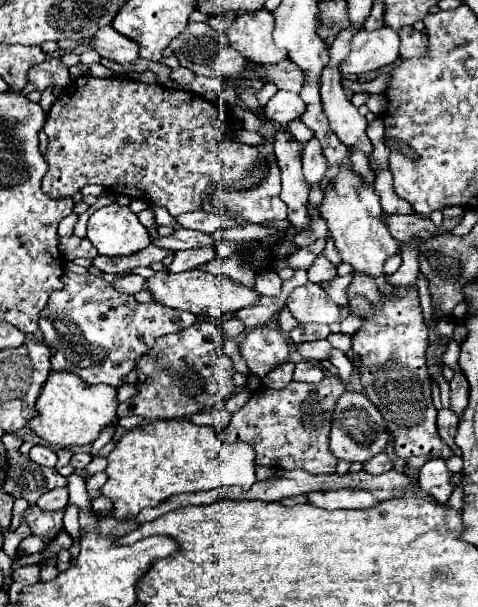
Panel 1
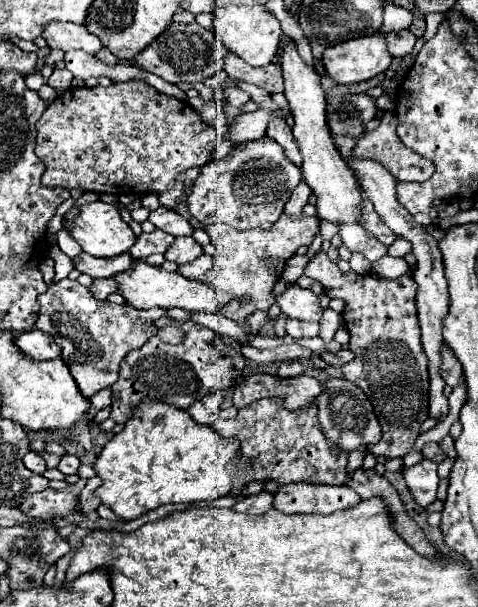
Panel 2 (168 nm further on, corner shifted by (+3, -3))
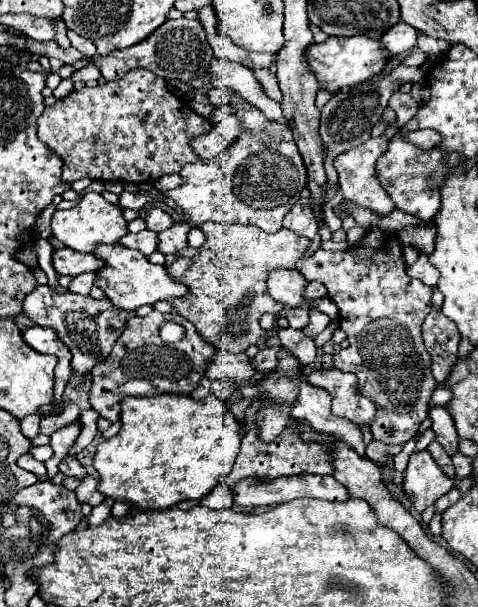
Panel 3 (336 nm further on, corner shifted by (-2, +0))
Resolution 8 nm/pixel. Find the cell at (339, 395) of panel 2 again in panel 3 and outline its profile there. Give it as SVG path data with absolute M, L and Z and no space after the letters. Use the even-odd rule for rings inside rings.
M320 369L308 375L308 383L322 387L332 397L332 415L344 417L354 425L370 425L376 417L376 405L358 391L356 375L340 369Z

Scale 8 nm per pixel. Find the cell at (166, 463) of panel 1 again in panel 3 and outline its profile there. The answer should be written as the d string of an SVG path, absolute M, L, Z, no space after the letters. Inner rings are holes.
M174 393L128 397L122 401L120 421L120 433L108 441L102 441L94 455L94 467L100 475L98 491L114 501L130 503L138 511L170 509L180 501L206 497L220 483L220 477L230 473L240 451L242 435L238 419L216 397L206 397L204 401L192 401L192 397Z

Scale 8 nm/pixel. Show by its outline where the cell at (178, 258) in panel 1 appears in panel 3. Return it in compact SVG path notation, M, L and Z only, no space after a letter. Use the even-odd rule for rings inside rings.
M176 221L176 225L172 225L172 229L166 229L166 231L158 233L158 237L160 237L158 251L162 251L164 255L176 255L182 249L186 249L188 247L188 239L186 237L188 237L190 229L192 227L186 221L182 221L182 223Z

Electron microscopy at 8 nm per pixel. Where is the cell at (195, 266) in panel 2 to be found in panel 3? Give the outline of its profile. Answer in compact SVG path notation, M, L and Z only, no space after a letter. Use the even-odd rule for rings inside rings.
M178 257L172 265L166 265L170 269L170 273L174 275L174 279L180 279L192 265L192 259L190 257Z

